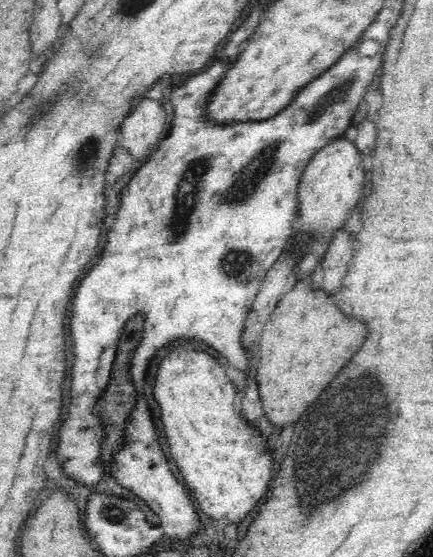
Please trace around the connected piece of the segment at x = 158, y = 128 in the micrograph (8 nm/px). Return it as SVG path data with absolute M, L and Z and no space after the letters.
M143 99L121 125L119 134L122 147L135 160L149 156L164 137L167 116L159 101Z

